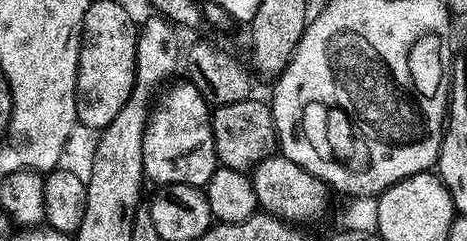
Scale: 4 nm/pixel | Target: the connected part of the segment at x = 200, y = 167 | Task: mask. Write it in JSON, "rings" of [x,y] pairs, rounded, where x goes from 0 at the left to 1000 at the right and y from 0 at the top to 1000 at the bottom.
{"rings":[[[388,328],[351,390],[332,407],[317,473],[304,577],[304,676],[308,730],[336,772],[418,768],[443,772],[450,726],[467,697],[454,477],[450,440],[411,340]]]}

